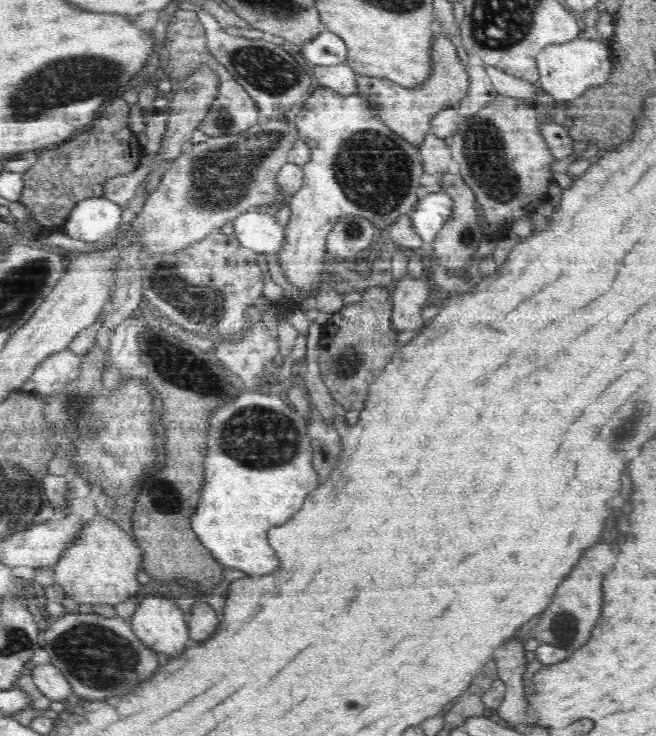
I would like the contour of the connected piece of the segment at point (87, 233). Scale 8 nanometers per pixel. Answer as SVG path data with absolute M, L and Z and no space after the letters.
M102 196L82 199L61 233L85 243L98 243L117 233L122 211L122 206Z

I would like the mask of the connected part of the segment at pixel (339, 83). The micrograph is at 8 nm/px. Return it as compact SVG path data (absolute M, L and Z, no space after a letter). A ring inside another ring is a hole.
M347 63L336 66L312 65L310 71L316 85L331 88L342 95L357 92L356 78L358 74Z

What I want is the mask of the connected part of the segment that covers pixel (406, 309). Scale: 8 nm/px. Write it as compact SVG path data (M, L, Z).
M404 276L396 281L395 288L391 288L394 301L393 326L397 331L421 330L426 322L420 316L428 300L430 286L426 281L420 282L416 278Z

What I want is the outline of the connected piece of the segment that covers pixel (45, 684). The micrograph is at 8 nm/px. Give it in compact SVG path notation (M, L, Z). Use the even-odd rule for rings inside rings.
M52 663L40 664L31 670L32 679L37 690L50 701L66 702L73 694L72 686L68 679Z

